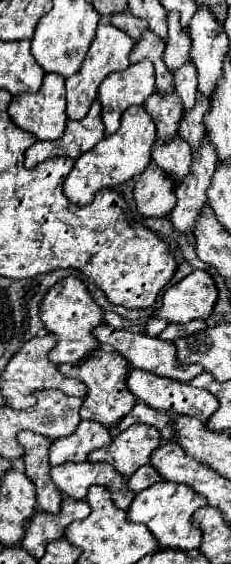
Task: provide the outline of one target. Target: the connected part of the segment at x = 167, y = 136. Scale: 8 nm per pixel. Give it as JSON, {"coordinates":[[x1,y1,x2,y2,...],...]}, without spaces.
{"coordinates":[[152,93,146,103,144,109,150,113,150,117,156,123,158,129,158,141,160,145,170,143,178,131,178,123,182,119,182,103,178,101,176,95,170,97,158,97,158,93]]}

